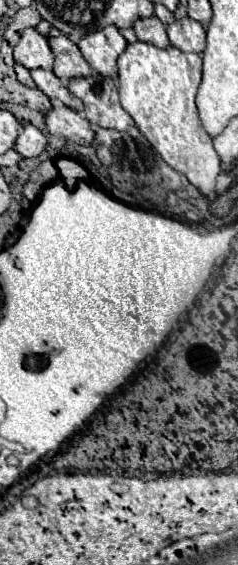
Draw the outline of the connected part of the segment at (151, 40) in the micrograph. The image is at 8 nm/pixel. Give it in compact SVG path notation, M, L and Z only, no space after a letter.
M151 16L151 18L139 18L133 26L137 38L141 42L147 42L147 44L153 44L157 48L167 48L169 46L169 38L167 38L167 32L165 32L165 24L157 18L157 16Z

